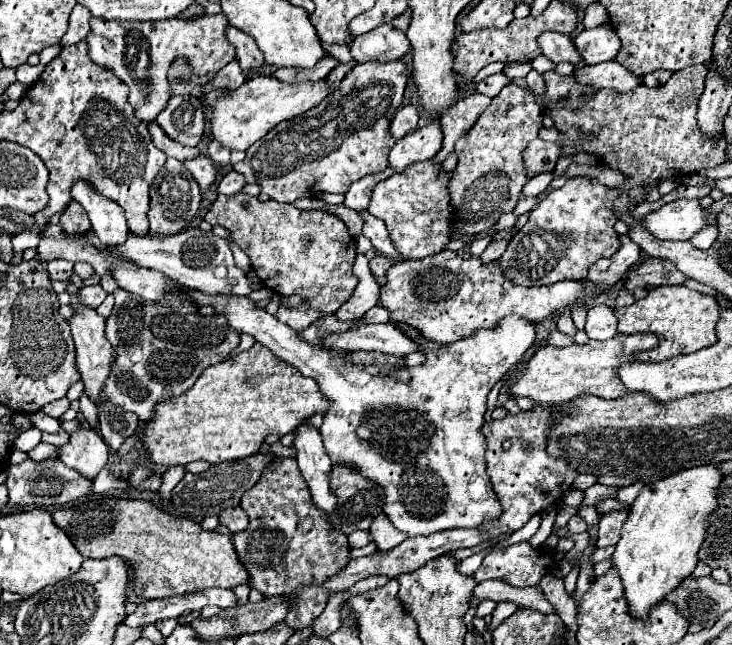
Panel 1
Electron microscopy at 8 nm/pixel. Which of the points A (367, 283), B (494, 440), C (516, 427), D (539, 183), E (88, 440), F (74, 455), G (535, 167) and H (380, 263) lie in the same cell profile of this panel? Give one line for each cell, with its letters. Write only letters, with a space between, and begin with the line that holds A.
A
B C
D
E F
G
H

